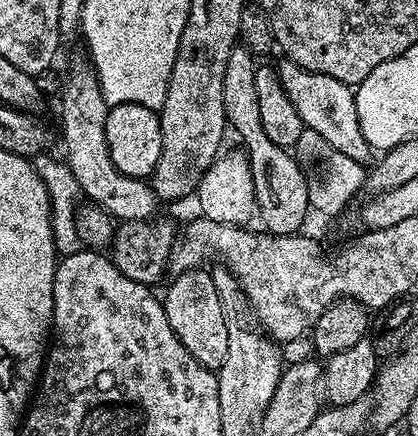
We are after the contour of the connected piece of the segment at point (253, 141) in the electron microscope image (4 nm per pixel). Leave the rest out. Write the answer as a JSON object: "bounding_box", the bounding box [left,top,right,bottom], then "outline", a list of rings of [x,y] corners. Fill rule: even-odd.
{"bounding_box":[223,43,311,237],"outline":[[[238,43],[231,51],[231,56],[227,59],[227,66],[223,77],[223,107],[226,124],[230,126],[243,139],[244,152],[249,159],[250,171],[253,175],[254,195],[256,196],[256,212],[258,220],[262,221],[262,228],[273,236],[287,237],[298,234],[306,219],[307,213],[311,211],[309,186],[304,171],[293,157],[290,150],[279,147],[272,143],[260,122],[259,95],[256,94],[257,61],[255,55],[250,52],[245,45]]]}

